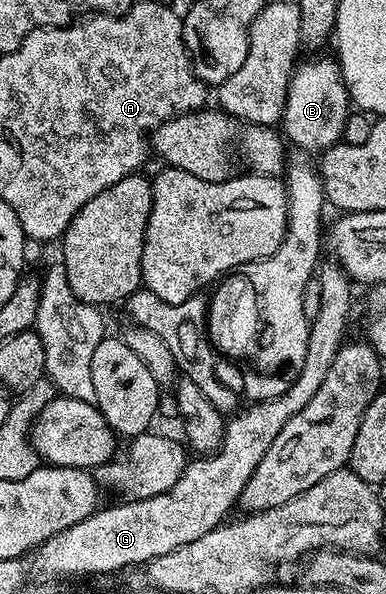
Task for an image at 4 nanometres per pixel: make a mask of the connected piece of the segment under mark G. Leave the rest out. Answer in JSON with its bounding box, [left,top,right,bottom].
[31,258,354,576]

